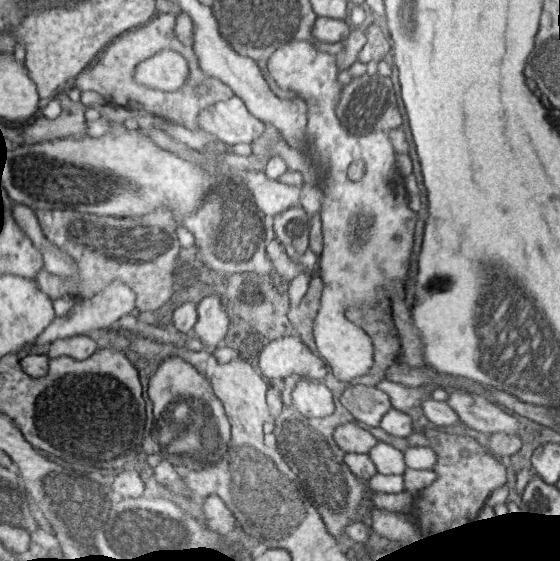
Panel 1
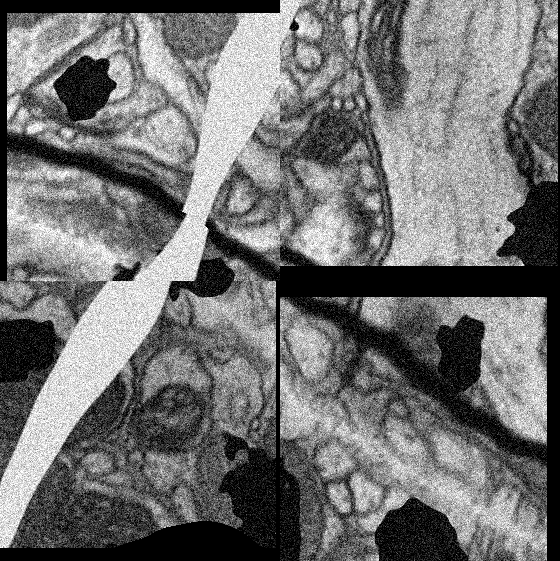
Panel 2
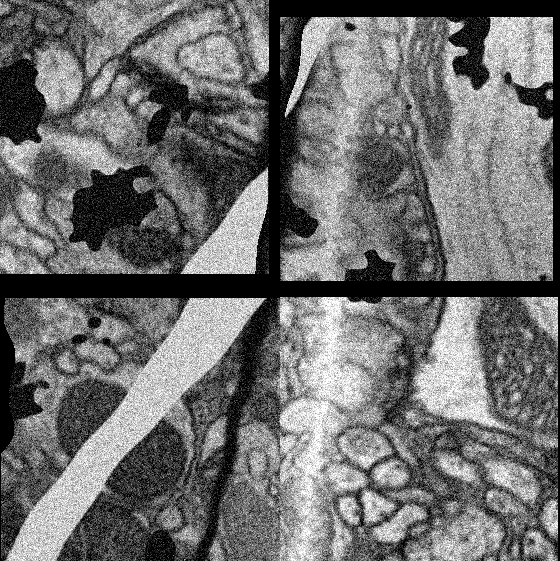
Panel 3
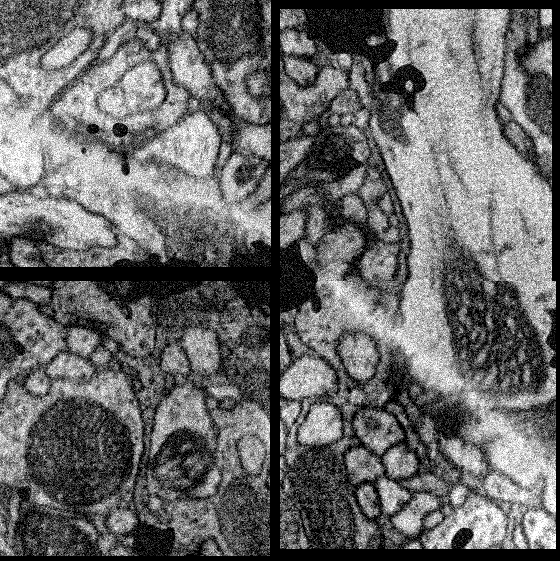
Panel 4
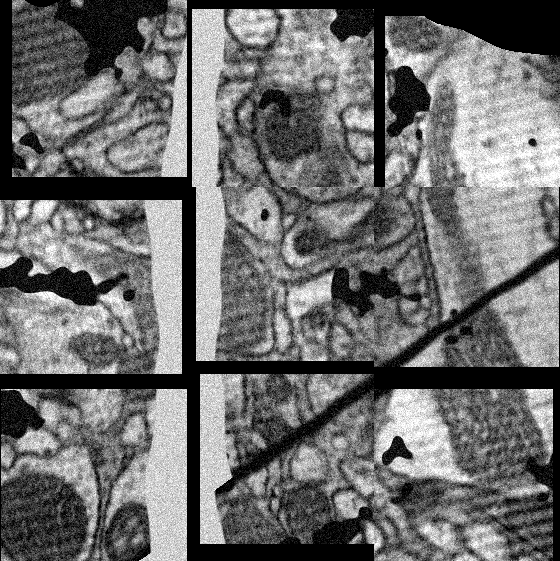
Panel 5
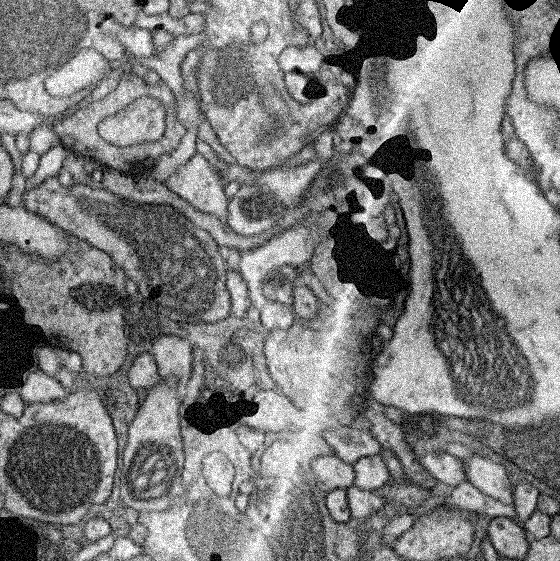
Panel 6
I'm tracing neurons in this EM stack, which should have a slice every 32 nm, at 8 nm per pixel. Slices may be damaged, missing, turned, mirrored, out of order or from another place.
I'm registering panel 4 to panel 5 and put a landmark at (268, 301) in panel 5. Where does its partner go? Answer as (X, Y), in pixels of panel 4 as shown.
(237, 245)

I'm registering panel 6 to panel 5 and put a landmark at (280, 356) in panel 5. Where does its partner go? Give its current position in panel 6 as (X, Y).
(238, 321)

